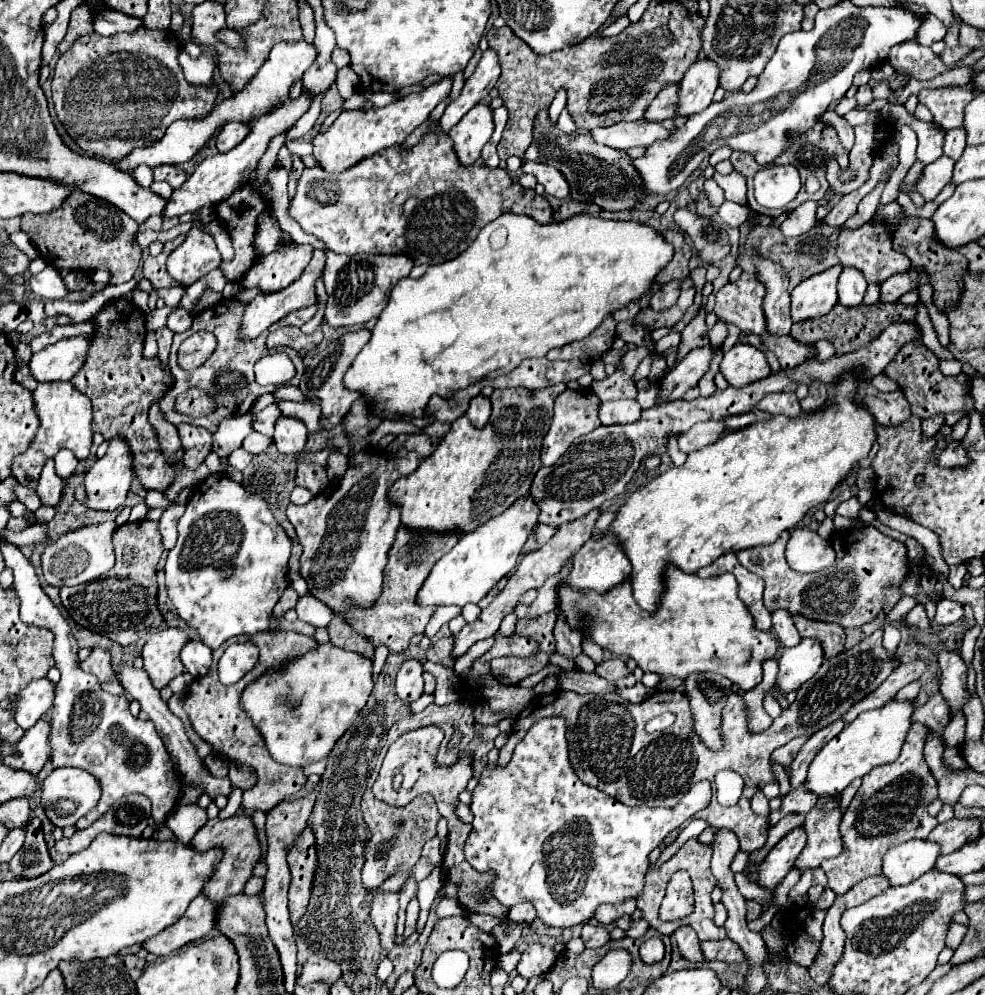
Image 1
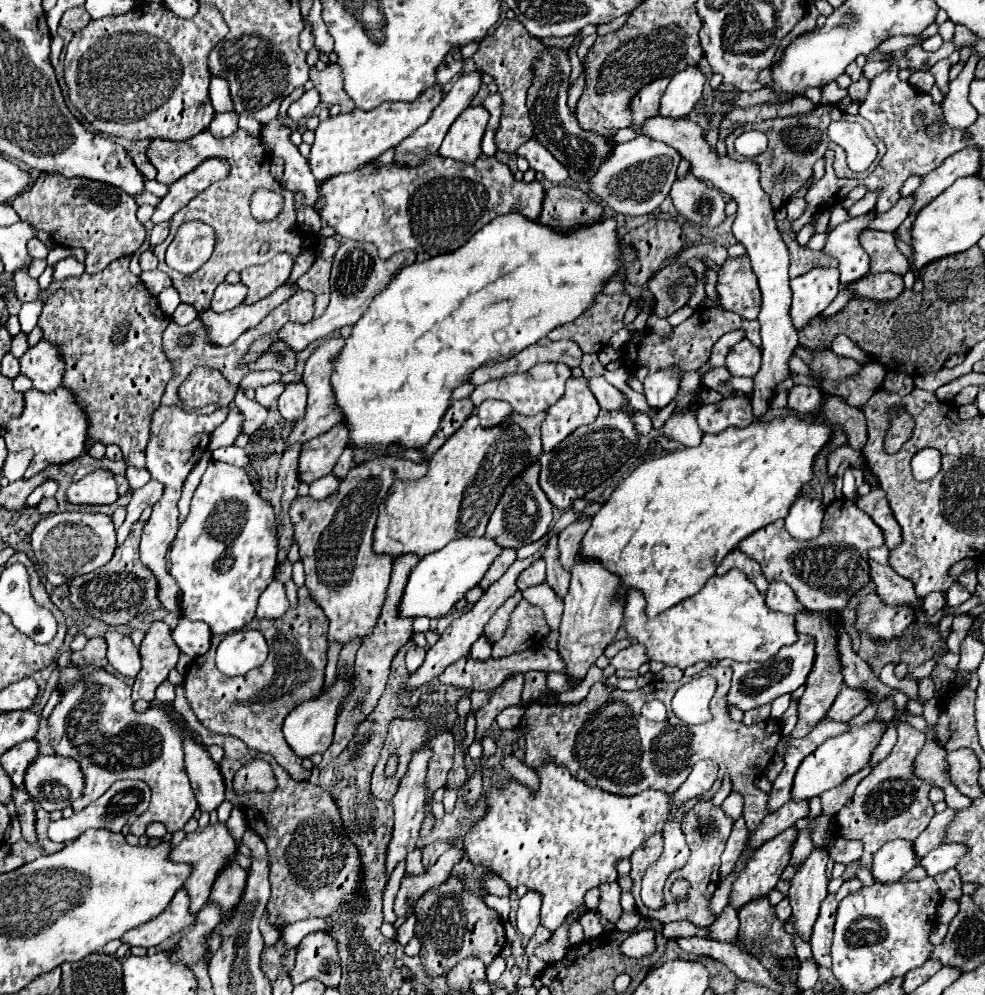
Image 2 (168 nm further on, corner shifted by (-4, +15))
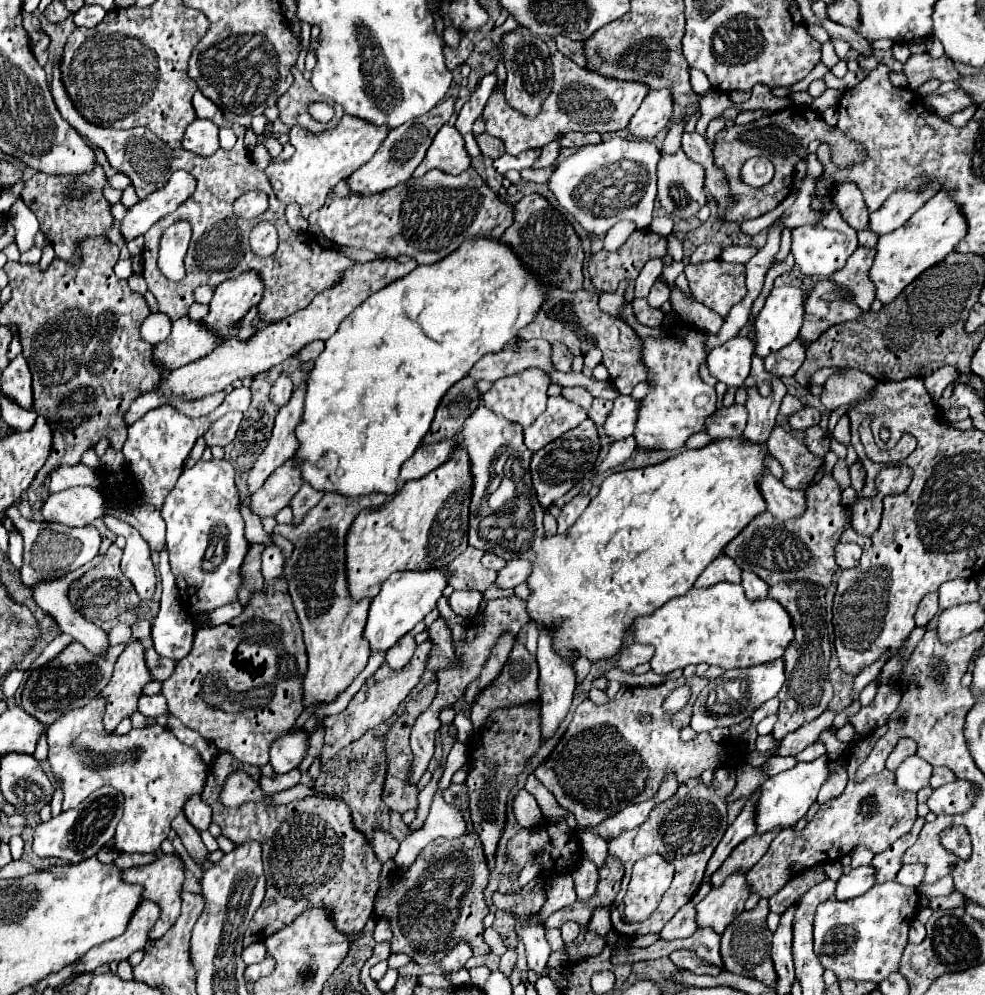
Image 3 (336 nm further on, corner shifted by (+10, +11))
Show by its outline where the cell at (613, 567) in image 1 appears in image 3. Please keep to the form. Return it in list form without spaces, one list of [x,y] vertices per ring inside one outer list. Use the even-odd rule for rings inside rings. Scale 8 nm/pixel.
[[[540,629],[540,639],[538,639],[538,667],[540,667],[540,681],[538,681],[538,689],[540,689],[540,705],[542,705],[542,713],[540,713],[540,739],[546,741],[550,739],[556,729],[560,727],[560,723],[566,719],[568,709],[572,705],[572,697],[574,697],[574,689],[576,689],[576,679],[574,679],[574,671],[572,671],[572,663],[566,663],[554,649],[552,649],[552,639],[548,629]]]

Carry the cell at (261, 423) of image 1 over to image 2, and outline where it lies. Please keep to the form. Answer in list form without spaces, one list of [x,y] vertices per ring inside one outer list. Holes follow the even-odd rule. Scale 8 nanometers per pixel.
[[[238,389],[236,399],[234,399],[236,407],[244,413],[246,421],[244,421],[244,433],[254,433],[268,417],[268,409],[264,405],[260,405],[256,399],[248,399],[244,389]]]

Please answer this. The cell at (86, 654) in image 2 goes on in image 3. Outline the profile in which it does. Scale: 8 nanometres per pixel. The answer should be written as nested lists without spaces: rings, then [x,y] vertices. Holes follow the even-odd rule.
[[[72,641],[60,655],[48,661],[42,669],[38,667],[30,673],[22,689],[22,709],[38,721],[42,721],[44,725],[52,725],[58,717],[62,717],[62,713],[88,705],[90,699],[94,699],[104,689],[112,675],[114,661],[116,655],[98,657],[78,641]]]

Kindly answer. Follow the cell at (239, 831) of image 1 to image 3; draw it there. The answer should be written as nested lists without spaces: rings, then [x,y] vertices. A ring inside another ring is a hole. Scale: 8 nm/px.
[[[162,855],[160,859],[156,859],[150,865],[124,869],[122,881],[128,881],[132,885],[142,885],[142,897],[148,899],[148,901],[154,901],[160,907],[160,917],[148,933],[150,941],[160,939],[180,915],[180,891],[182,891],[182,883],[184,883],[184,871],[182,871],[182,865],[180,865],[180,857],[178,855]]]

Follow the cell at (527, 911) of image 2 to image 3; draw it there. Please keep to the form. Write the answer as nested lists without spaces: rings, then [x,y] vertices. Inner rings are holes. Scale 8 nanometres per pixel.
[[[508,951],[508,953],[504,953],[504,955],[500,957],[498,969],[500,969],[506,977],[510,977],[512,971],[514,971],[514,965],[516,965],[516,951]]]

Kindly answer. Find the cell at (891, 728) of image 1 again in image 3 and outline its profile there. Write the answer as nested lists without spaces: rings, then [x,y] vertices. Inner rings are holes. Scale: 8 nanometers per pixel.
[[[822,755],[812,763],[798,763],[794,769],[770,777],[760,787],[760,795],[756,799],[756,835],[764,835],[774,829],[794,827],[816,803],[816,795],[826,777],[828,777],[828,755]]]

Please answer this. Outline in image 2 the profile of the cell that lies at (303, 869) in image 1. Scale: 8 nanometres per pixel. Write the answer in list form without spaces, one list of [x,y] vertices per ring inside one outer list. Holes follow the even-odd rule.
[[[184,683],[176,685],[174,707],[184,715],[188,727],[192,727],[204,743],[216,743],[224,747],[226,755],[220,763],[224,781],[226,781],[226,799],[232,805],[244,807],[248,825],[264,839],[270,857],[270,885],[272,897],[268,901],[270,923],[296,923],[308,917],[326,917],[342,907],[354,909],[362,905],[362,897],[358,895],[360,885],[360,859],[358,849],[348,841],[342,819],[338,815],[338,807],[330,793],[322,791],[318,785],[308,781],[294,781],[276,761],[272,761],[272,771],[278,781],[278,787],[272,793],[236,793],[232,787],[234,775],[240,767],[254,759],[272,759],[270,755],[256,753],[248,749],[238,737],[216,735],[204,725],[198,723],[190,703],[184,697]]]

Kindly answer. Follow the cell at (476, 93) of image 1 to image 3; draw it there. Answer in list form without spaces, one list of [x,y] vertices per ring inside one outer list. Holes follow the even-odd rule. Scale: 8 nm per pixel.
[[[454,97],[444,99],[442,103],[438,103],[430,113],[426,113],[424,117],[420,117],[416,123],[408,121],[406,125],[400,125],[396,129],[392,129],[388,133],[388,137],[382,141],[380,149],[374,153],[374,157],[362,165],[360,169],[356,169],[350,177],[348,177],[348,185],[350,185],[350,193],[352,195],[374,195],[374,193],[382,193],[386,189],[392,189],[404,181],[408,181],[414,173],[414,169],[420,165],[420,161],[426,155],[426,149],[430,147],[434,135],[440,131],[442,125],[448,123],[450,115],[454,113]]]

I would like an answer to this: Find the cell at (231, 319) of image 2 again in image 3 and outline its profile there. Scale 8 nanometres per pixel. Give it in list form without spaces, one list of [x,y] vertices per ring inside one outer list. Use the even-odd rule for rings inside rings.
[[[182,317],[172,323],[170,337],[152,349],[152,363],[164,371],[174,371],[200,357],[206,357],[218,343],[220,337],[216,337],[216,331]]]

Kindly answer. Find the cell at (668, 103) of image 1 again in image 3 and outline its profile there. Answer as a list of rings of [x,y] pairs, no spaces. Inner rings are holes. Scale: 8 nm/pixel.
[[[554,51],[550,59],[554,69],[554,85],[550,97],[546,97],[546,101],[542,103],[542,109],[536,119],[528,119],[526,115],[512,109],[506,103],[500,85],[494,89],[490,101],[484,107],[486,133],[502,139],[506,145],[506,153],[510,155],[518,155],[528,149],[540,149],[546,143],[570,131],[578,133],[596,131],[600,135],[620,131],[628,125],[630,117],[638,111],[642,99],[648,95],[648,85],[634,81],[614,81],[610,77],[602,77],[600,73],[586,71],[568,57],[564,57],[560,51]]]

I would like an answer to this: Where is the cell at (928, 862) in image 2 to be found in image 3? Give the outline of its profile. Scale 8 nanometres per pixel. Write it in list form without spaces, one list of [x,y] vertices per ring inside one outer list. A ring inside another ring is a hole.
[[[904,865],[898,875],[896,875],[896,881],[900,885],[906,885],[906,887],[918,887],[920,881],[924,877],[924,867],[922,865]]]

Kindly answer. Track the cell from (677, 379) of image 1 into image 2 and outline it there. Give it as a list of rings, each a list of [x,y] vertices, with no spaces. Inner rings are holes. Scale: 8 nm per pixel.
[[[660,369],[660,373],[650,373],[644,379],[644,395],[650,407],[666,407],[678,393],[680,369]]]

